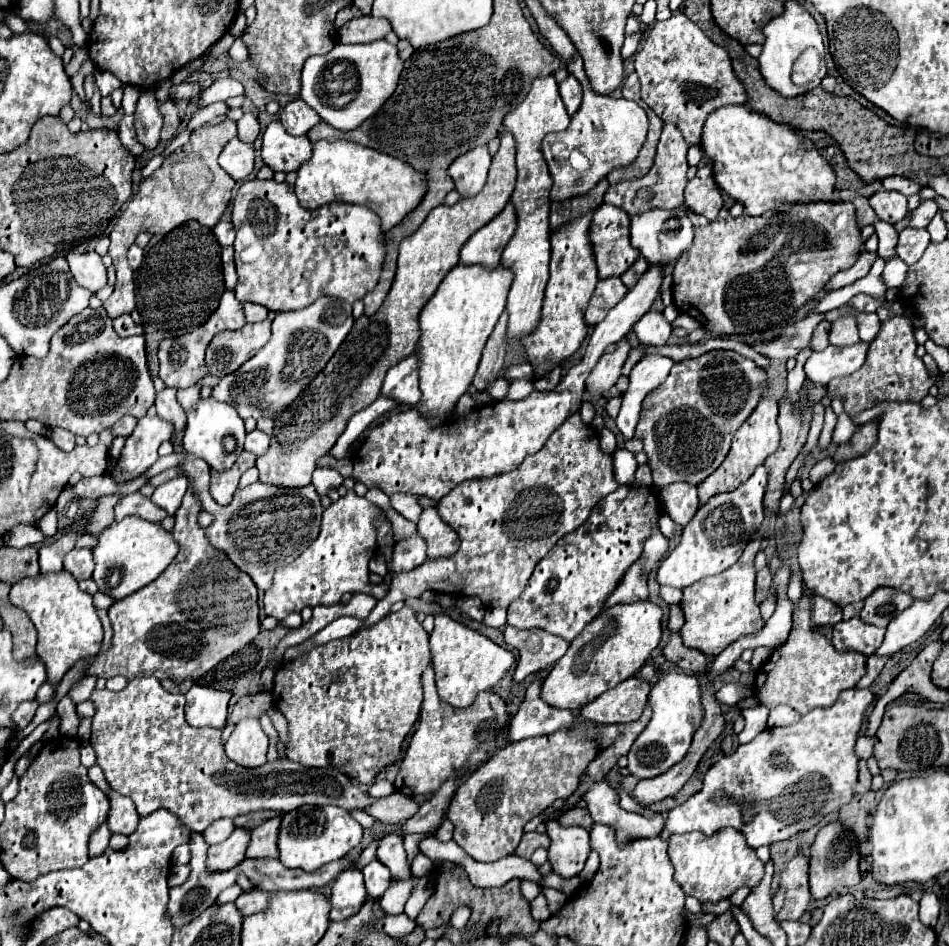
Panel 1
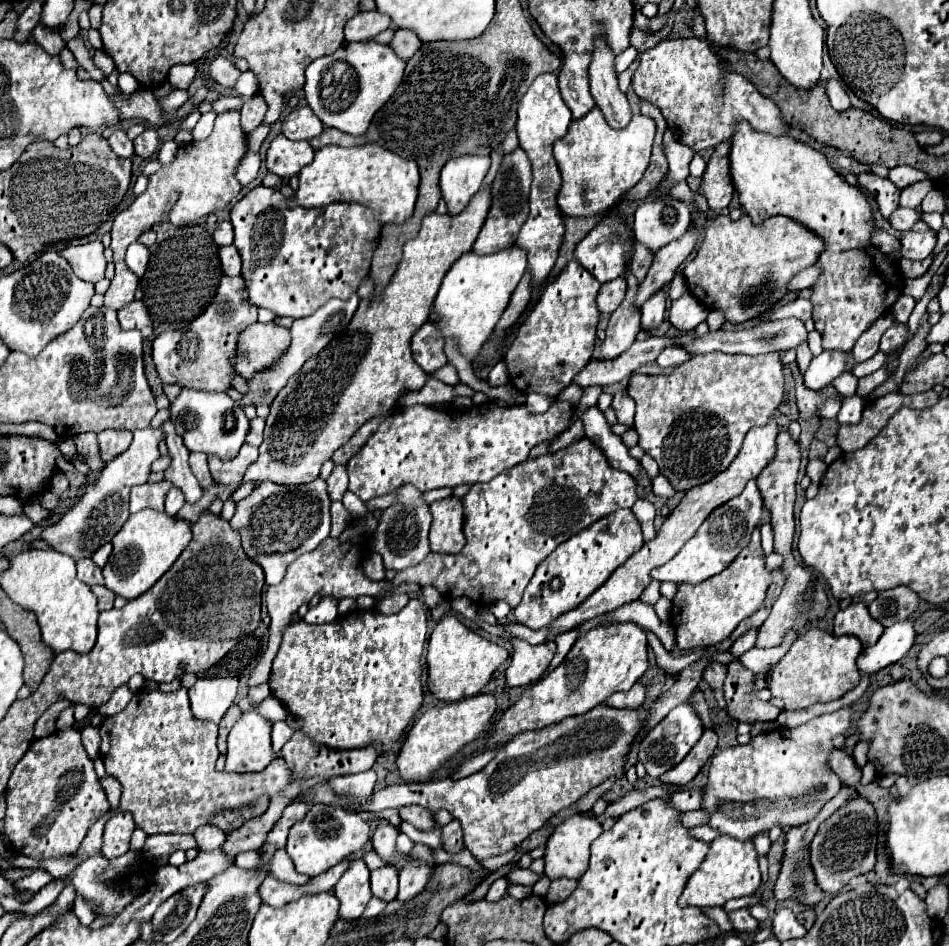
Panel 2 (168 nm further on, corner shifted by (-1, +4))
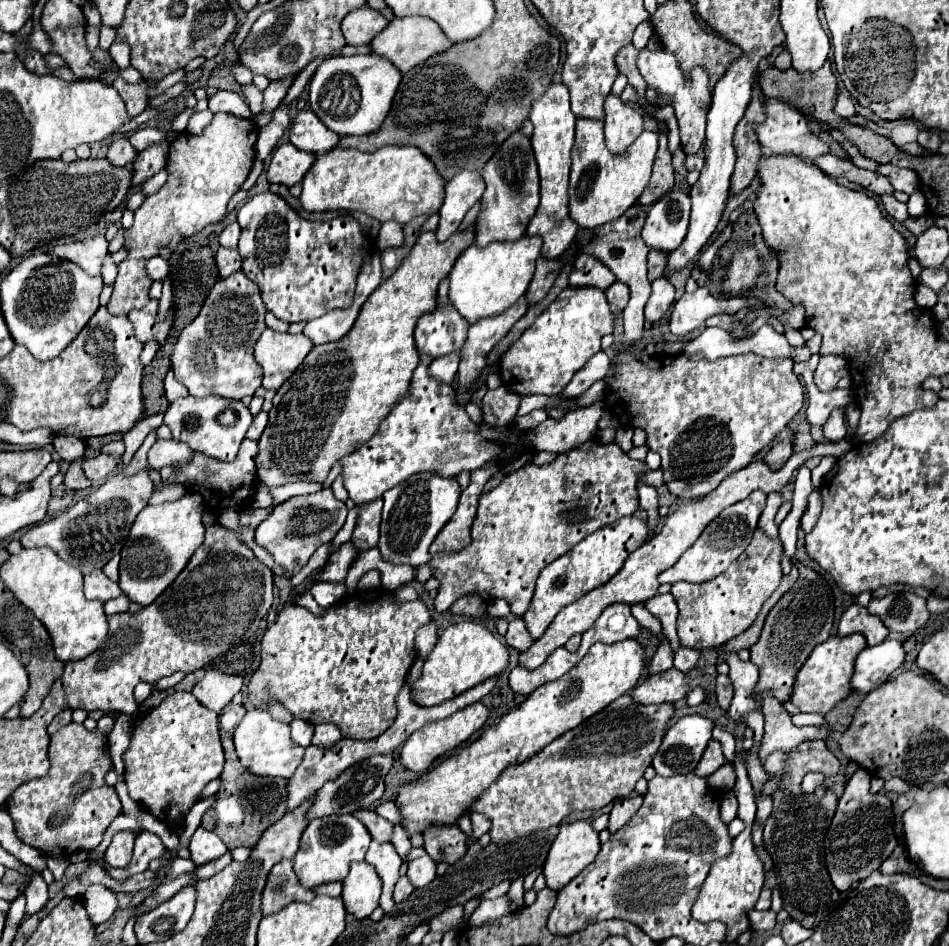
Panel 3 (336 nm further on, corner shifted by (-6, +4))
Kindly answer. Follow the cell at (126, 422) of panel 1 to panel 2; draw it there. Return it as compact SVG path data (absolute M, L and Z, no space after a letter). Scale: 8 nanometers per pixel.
M103 430L99 432L97 440L99 440L99 450L101 450L101 460L109 462L113 460L113 456L119 456L121 452L129 448L133 436L127 430Z

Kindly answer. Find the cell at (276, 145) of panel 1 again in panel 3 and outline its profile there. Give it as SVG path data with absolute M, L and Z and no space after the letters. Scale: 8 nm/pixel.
M286 142L276 146L270 166L268 166L268 182L278 182L284 186L294 186L296 182L302 182L304 174L314 164L316 154L298 150L294 144Z

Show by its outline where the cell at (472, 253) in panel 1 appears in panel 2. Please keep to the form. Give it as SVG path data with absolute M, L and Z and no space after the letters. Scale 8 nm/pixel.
M517 146L513 152L503 154L499 172L493 180L491 208L479 232L479 238L473 244L473 250L477 254L493 254L511 248L515 244L515 236L519 234L519 228L529 216L529 190L531 190L531 162L527 160L527 154Z

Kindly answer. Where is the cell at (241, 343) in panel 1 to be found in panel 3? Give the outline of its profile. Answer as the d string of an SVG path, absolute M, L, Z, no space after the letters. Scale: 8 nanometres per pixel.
M266 328L254 344L254 358L264 370L262 386L278 390L302 364L312 346L304 334L282 334Z

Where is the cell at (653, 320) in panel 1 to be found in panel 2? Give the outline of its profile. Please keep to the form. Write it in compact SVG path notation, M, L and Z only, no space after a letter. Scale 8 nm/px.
M659 290L641 306L641 326L645 330L659 326L665 318L665 308L667 308L667 294L665 290Z

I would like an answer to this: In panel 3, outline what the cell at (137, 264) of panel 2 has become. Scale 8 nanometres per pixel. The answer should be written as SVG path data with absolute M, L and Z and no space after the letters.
M152 256L146 260L146 274L152 280L164 280L168 274L168 262L160 256Z

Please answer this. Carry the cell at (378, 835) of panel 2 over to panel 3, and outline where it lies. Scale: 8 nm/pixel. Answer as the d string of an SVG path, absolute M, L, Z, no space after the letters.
M360 810L360 812L354 812L362 824L368 828L368 832L372 834L374 840L378 842L390 842L392 840L392 834L394 834L394 824L388 822L386 818L378 816L376 812L372 810Z

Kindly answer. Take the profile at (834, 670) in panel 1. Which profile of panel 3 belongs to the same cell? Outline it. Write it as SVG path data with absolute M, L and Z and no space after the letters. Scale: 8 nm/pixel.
M850 634L850 636L830 636L826 642L818 644L802 668L798 670L792 686L790 700L800 712L816 712L826 714L830 712L840 700L852 694L852 676L854 676L854 660L866 648L864 636Z

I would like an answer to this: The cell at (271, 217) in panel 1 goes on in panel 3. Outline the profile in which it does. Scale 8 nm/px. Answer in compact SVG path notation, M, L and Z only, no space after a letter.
M268 190L256 194L238 210L238 224L242 228L238 242L242 270L258 284L268 312L292 324L352 304L356 278L368 252L372 252L356 216L344 214L328 222L304 220L278 194Z

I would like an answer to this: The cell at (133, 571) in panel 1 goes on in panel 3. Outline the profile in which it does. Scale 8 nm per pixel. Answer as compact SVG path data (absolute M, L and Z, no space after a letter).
M186 492L184 498L172 504L146 506L134 520L128 540L122 548L120 562L120 582L122 592L136 604L148 606L168 584L184 570L194 550L204 542L202 524L204 500L196 492Z

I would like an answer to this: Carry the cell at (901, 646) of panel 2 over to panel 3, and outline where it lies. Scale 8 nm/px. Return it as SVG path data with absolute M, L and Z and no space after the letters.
M886 638L880 646L870 646L856 658L856 672L852 678L854 692L872 692L888 680L888 676L904 664L904 642Z

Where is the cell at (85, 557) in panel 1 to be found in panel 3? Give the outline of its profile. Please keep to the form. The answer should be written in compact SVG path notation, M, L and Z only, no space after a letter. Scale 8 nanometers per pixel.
M94 570L90 574L84 576L84 594L90 600L110 600L122 594L120 586L116 582L112 582L102 570Z

